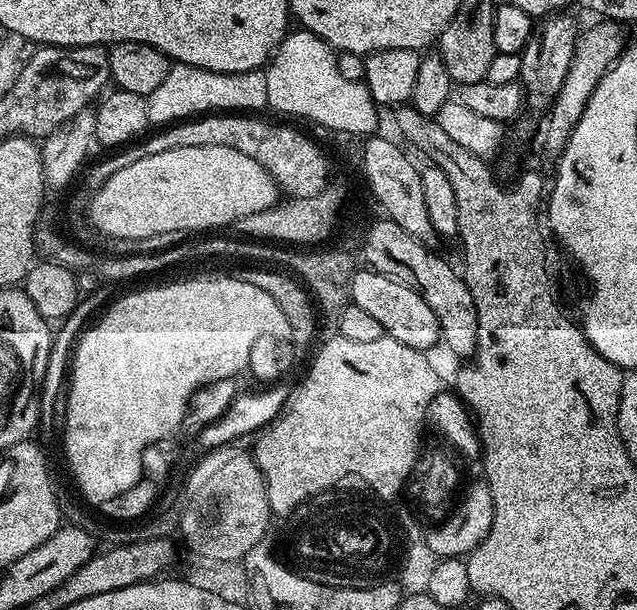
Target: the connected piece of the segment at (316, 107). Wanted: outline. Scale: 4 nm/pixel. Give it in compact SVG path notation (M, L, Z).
M305 29L291 30L283 39L277 51L270 57L264 70L268 81L268 104L286 115L299 115L303 121L319 122L329 129L344 130L355 137L370 137L378 127L379 104L374 102L372 93L366 88L365 82L349 79L340 73L338 55L333 47Z

